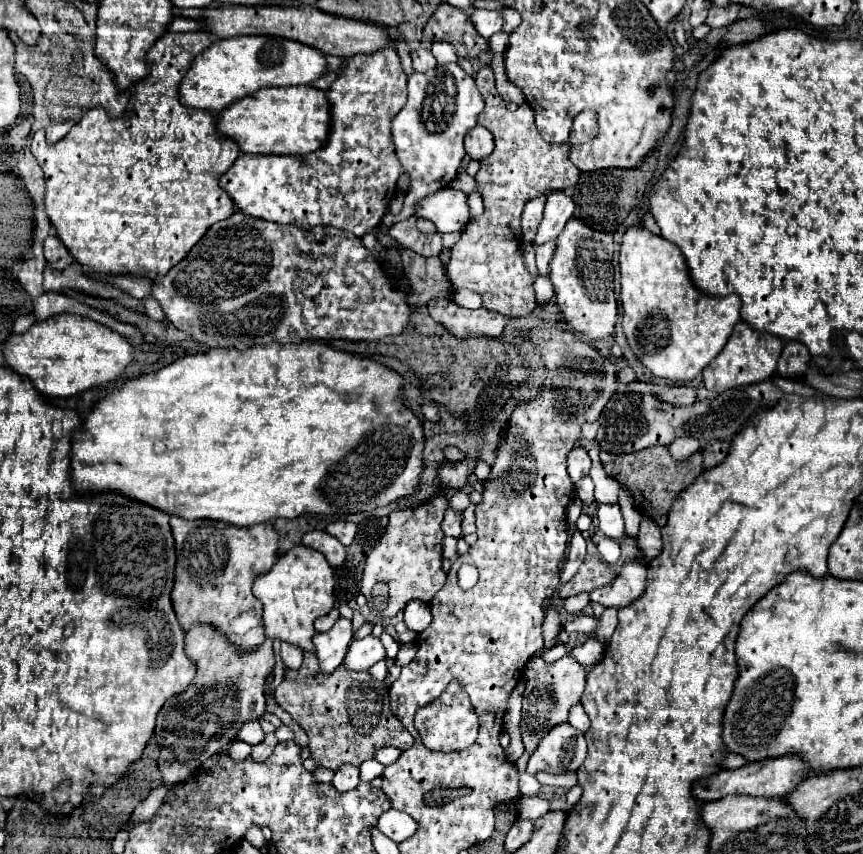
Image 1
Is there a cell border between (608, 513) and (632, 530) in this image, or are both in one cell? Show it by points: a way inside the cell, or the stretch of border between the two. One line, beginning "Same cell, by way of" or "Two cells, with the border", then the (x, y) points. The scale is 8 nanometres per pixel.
Two cells, with the border (619, 503), (624, 518), (624, 527), (626, 535)

